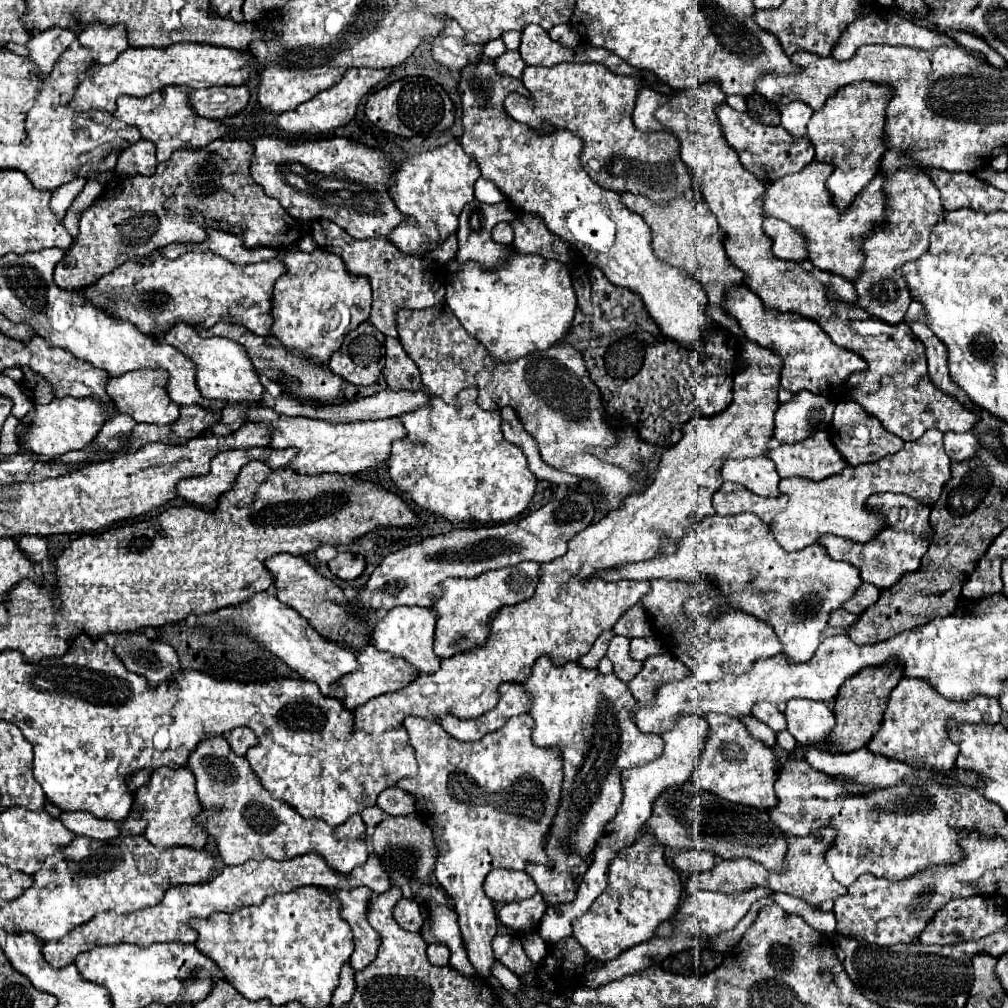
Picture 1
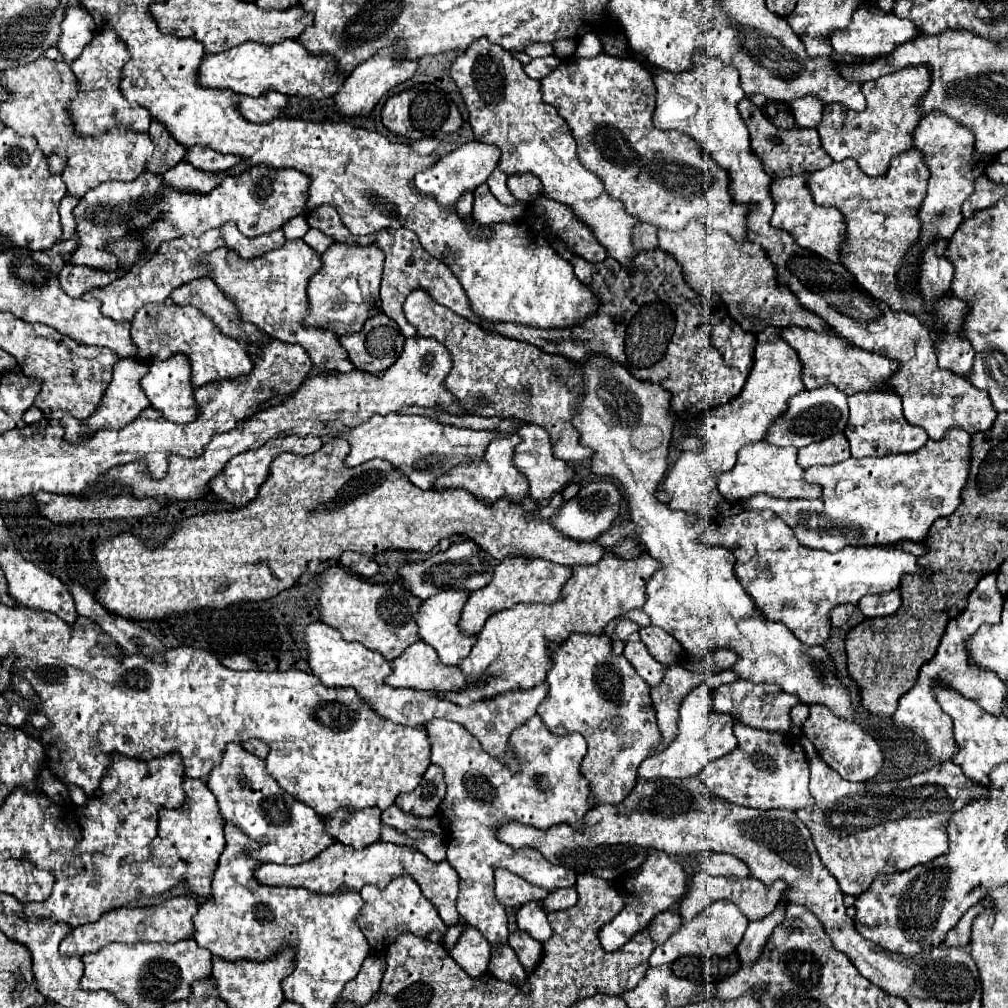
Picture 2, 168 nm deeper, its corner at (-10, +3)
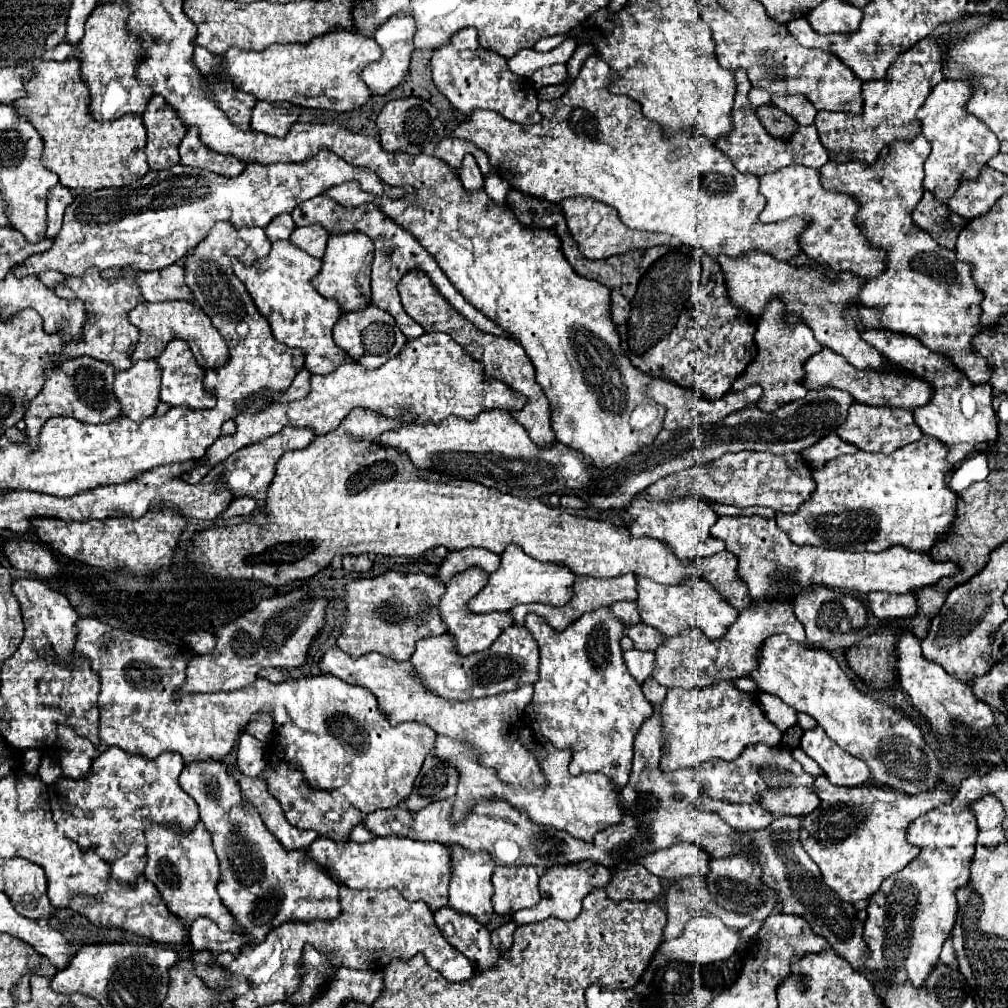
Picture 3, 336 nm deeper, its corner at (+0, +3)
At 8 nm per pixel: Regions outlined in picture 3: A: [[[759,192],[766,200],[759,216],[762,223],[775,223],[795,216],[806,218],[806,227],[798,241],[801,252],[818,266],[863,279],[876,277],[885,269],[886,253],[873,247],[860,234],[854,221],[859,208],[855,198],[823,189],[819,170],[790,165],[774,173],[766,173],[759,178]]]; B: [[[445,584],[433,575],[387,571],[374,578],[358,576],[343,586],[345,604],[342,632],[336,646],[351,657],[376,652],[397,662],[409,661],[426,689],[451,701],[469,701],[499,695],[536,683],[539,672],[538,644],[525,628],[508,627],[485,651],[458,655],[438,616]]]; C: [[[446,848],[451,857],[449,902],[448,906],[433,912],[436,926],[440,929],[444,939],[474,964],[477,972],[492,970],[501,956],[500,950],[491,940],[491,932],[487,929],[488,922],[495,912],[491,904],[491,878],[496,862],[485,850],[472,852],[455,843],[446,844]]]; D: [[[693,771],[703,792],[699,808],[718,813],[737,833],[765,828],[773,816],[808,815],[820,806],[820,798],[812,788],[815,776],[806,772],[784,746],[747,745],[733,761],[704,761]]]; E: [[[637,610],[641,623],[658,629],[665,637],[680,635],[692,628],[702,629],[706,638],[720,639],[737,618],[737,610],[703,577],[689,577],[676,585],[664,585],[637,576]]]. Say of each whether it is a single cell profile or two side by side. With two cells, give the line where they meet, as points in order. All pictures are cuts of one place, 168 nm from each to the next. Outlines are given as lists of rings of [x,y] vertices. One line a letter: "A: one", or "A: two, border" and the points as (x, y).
A: one
B: two, border (445, 634), (437, 634), (418, 640), (414, 645), (409, 660)
C: two, border (448, 906), (451, 906), (457, 912), (469, 914), (486, 926)
D: two, border (703, 795), (730, 803), (756, 803), (773, 815)
E: one

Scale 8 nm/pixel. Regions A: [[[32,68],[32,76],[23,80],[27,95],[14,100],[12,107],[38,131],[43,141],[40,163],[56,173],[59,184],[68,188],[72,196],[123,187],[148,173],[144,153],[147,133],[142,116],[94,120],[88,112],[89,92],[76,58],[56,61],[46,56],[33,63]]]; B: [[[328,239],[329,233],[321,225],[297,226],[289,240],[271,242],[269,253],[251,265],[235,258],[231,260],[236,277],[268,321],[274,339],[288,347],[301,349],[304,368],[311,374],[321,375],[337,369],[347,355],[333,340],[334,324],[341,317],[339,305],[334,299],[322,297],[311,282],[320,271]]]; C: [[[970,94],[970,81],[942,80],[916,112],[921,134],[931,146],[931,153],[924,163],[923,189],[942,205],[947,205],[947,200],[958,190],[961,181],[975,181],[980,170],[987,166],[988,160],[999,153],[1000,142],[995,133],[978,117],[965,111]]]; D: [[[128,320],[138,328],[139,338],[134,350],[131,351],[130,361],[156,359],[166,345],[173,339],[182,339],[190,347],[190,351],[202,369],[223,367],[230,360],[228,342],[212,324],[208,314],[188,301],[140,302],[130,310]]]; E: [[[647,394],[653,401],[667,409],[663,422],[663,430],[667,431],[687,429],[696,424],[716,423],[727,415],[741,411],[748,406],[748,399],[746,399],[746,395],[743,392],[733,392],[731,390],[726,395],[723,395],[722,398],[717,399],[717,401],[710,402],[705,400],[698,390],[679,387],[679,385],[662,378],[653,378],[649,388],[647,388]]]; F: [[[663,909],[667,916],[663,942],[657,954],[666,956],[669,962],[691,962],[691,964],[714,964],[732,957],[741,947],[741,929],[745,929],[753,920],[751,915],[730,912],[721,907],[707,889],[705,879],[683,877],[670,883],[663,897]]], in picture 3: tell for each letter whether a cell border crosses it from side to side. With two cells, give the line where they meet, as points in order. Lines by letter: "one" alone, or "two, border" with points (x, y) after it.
A: one
B: two, border (288, 240), (311, 256), (320, 259)
C: one
D: one
E: one
F: two, border (740, 929), (729, 926), (714, 914), (700, 914), (693, 916), (678, 936), (663, 940)

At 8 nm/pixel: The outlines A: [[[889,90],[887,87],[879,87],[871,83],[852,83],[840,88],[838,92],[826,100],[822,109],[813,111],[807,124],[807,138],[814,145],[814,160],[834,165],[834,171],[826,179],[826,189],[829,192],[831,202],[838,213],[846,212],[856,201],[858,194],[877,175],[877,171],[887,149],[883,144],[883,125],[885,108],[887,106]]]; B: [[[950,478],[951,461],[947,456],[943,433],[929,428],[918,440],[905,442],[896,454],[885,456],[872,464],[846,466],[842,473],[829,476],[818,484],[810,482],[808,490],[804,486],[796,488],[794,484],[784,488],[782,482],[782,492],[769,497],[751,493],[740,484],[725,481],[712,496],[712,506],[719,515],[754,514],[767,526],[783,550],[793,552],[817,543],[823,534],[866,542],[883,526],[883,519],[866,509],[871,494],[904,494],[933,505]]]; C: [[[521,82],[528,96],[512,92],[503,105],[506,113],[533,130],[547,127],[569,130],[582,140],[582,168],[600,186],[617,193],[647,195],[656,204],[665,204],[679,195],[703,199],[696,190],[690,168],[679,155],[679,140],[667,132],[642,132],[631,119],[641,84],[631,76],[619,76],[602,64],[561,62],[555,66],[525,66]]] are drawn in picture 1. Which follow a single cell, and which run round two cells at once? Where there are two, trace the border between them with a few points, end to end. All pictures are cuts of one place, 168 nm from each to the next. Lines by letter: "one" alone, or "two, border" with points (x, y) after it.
A: one
B: one
C: one

